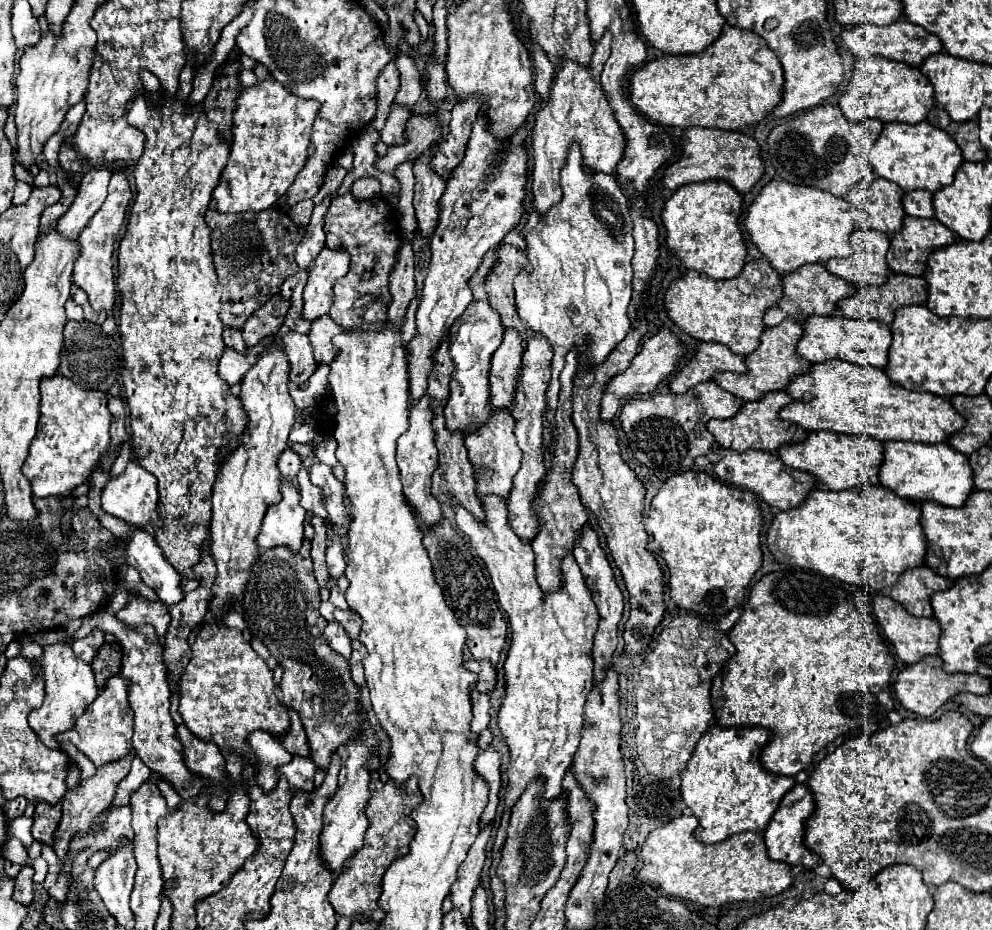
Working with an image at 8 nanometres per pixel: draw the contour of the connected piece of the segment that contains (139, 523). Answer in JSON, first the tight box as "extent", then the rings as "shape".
{"extent":[102,462,160,530],"shape":[[[130,462],[126,472],[118,478],[112,478],[104,490],[102,490],[102,508],[104,512],[108,512],[110,516],[124,520],[126,524],[134,526],[134,528],[144,528],[148,530],[150,526],[158,526],[160,516],[158,516],[158,486],[156,486],[156,478],[146,472],[138,462]]]}

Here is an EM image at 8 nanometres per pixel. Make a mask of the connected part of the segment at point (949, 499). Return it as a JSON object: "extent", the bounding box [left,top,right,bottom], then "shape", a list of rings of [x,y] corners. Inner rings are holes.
{"extent":[880,442,974,508],"shape":[[[886,442],[884,462],[880,468],[880,484],[896,496],[912,502],[936,502],[950,508],[962,508],[970,492],[974,492],[974,474],[968,456],[956,452],[948,444],[916,444]]]}

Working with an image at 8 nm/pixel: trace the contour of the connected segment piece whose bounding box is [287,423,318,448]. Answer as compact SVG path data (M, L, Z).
M304 423L294 427L288 438L288 447L290 448L295 443L306 443L312 441L317 435L318 430L314 425Z

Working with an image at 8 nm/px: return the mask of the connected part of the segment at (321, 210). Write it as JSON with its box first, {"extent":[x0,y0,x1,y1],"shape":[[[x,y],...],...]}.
{"extent":[296,196,332,272],"shape":[[[332,196],[324,198],[324,202],[314,208],[312,220],[310,220],[310,224],[308,224],[308,230],[306,230],[306,236],[304,236],[304,240],[302,240],[302,242],[298,244],[298,248],[296,248],[296,264],[298,264],[300,270],[310,272],[310,270],[312,270],[312,264],[314,264],[314,260],[316,260],[316,256],[318,256],[318,252],[320,252],[322,246],[324,246],[326,234],[324,234],[322,226],[324,226],[324,214],[326,214],[326,210],[328,210],[330,200],[332,200]]]}

